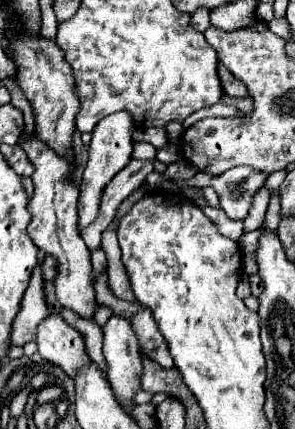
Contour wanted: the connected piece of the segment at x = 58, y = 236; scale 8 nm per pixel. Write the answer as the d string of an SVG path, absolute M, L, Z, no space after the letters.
M37 133L21 135L19 145L31 159L35 173L31 175L35 193L29 197L27 209L31 213L31 223L27 225L27 233L31 235L31 241L47 255L53 255L57 261L57 275L53 279L57 301L75 311L83 319L93 319L97 311L95 291L93 291L93 265L87 251L85 241L81 239L77 231L77 161L73 157L63 157L57 151L53 151L47 143L37 139Z

